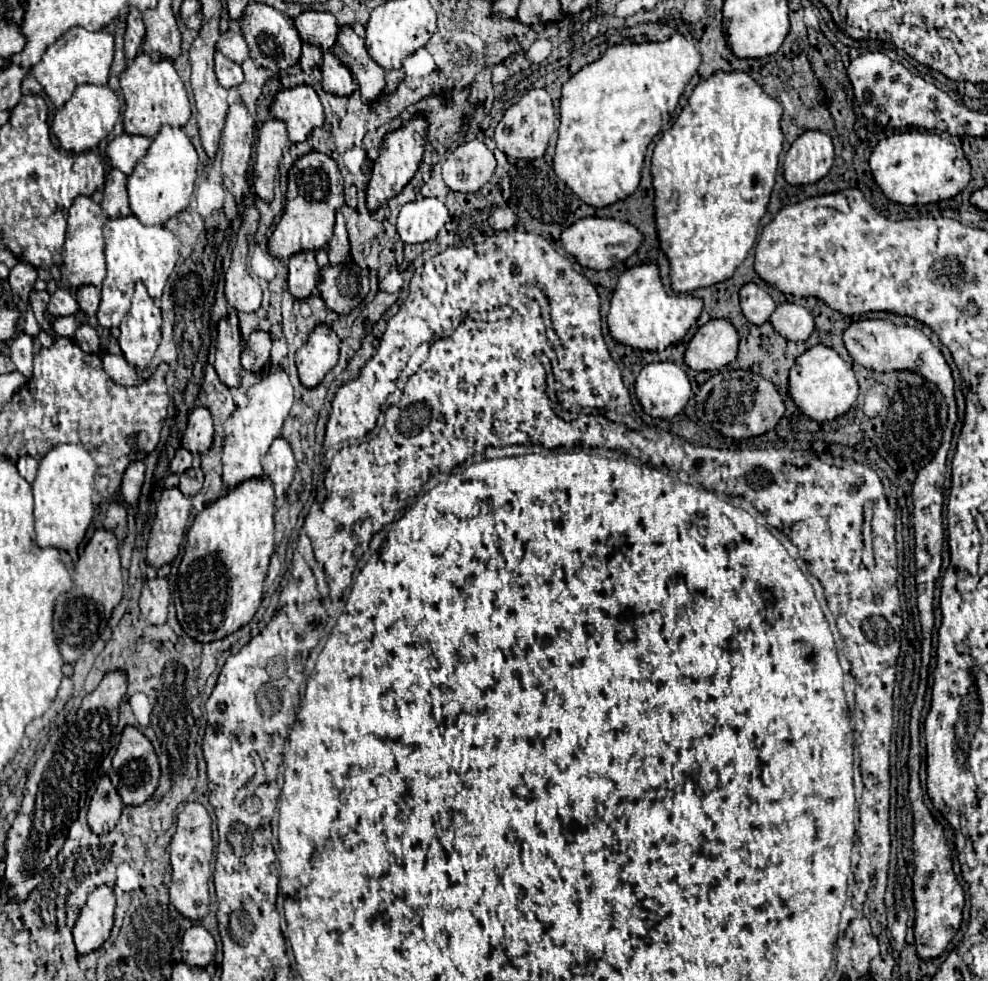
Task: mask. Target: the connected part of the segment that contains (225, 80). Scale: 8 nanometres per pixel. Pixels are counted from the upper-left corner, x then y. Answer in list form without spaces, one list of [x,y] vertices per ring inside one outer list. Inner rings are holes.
[[[220,52],[214,54],[214,70],[216,70],[216,76],[218,76],[218,82],[224,86],[224,88],[234,88],[238,84],[244,82],[244,74],[242,74],[242,68],[228,60],[226,56],[222,56]]]

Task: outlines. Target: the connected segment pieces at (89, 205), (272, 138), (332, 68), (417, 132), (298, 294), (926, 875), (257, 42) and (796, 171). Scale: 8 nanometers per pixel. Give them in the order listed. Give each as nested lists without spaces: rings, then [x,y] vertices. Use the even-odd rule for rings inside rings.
[[[78,196],[70,210],[68,210],[68,228],[66,228],[66,242],[64,242],[64,270],[68,284],[72,288],[80,288],[84,284],[102,286],[102,280],[106,276],[106,264],[104,264],[104,238],[102,238],[102,220],[104,212],[98,202],[94,202],[90,196]]]
[[[268,120],[258,132],[258,160],[254,162],[254,190],[270,202],[274,198],[274,176],[282,158],[284,146],[288,146],[288,132],[282,120]]]
[[[326,52],[322,56],[320,70],[322,70],[322,88],[330,94],[350,96],[358,88],[356,80],[352,78],[352,72],[332,52]]]
[[[412,116],[398,130],[386,134],[386,138],[382,140],[382,146],[380,146],[380,154],[378,154],[378,158],[374,162],[372,176],[370,176],[368,190],[366,190],[366,204],[368,204],[370,210],[380,208],[386,200],[400,194],[402,188],[412,180],[412,176],[416,174],[416,170],[418,170],[418,166],[422,162],[426,132],[428,132],[426,118],[424,116]]]
[[[304,250],[304,252],[290,256],[290,260],[288,260],[288,290],[294,298],[298,298],[298,300],[308,298],[316,290],[318,276],[320,276],[320,268],[316,264],[312,250]]]
[[[918,698],[912,704],[910,712],[910,752],[908,752],[908,770],[910,770],[910,788],[908,798],[912,804],[912,816],[914,816],[914,836],[912,836],[912,852],[914,852],[914,874],[912,874],[912,892],[914,892],[914,938],[916,938],[916,952],[920,960],[932,960],[944,954],[948,944],[952,942],[956,930],[962,922],[962,906],[964,906],[964,892],[958,884],[950,850],[944,840],[942,826],[934,820],[930,810],[924,804],[924,792],[920,786],[918,770],[920,770],[920,730],[918,730],[918,718],[922,710],[922,700]]]
[[[250,2],[246,6],[246,12],[242,14],[242,18],[238,20],[240,30],[244,34],[244,40],[248,42],[250,48],[250,58],[258,64],[264,66],[272,72],[278,70],[286,70],[290,66],[294,66],[300,58],[300,48],[302,48],[302,40],[298,36],[298,30],[292,22],[292,18],[284,16],[282,12],[274,10],[268,4],[258,4],[258,2]]]
[[[806,130],[794,140],[784,158],[784,178],[792,186],[814,184],[834,164],[832,138],[818,130]]]

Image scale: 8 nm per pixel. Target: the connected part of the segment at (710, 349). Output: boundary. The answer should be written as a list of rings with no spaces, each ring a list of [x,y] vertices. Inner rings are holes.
[[[710,320],[700,326],[698,332],[686,346],[684,362],[688,368],[702,370],[720,370],[736,360],[738,354],[738,334],[728,320]]]

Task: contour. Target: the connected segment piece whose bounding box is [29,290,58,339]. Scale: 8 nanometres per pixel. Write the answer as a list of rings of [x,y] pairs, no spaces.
[[[32,290],[29,296],[29,303],[32,306],[35,318],[40,328],[44,330],[48,335],[52,336],[53,339],[56,339],[58,337],[54,336],[54,332],[52,332],[52,326],[44,316],[47,311],[49,300],[50,294],[47,291],[36,292]]]

